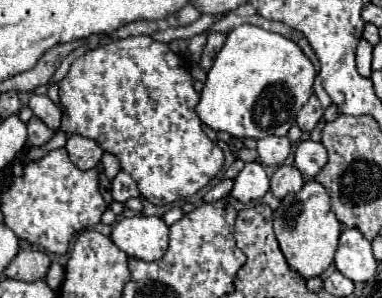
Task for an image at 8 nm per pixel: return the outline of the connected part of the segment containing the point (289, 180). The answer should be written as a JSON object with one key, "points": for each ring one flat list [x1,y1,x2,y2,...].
{"points":[[280,165,276,173,270,177,270,191,278,199,284,199,290,193,298,193,302,185,304,185,304,177,294,165]]}

